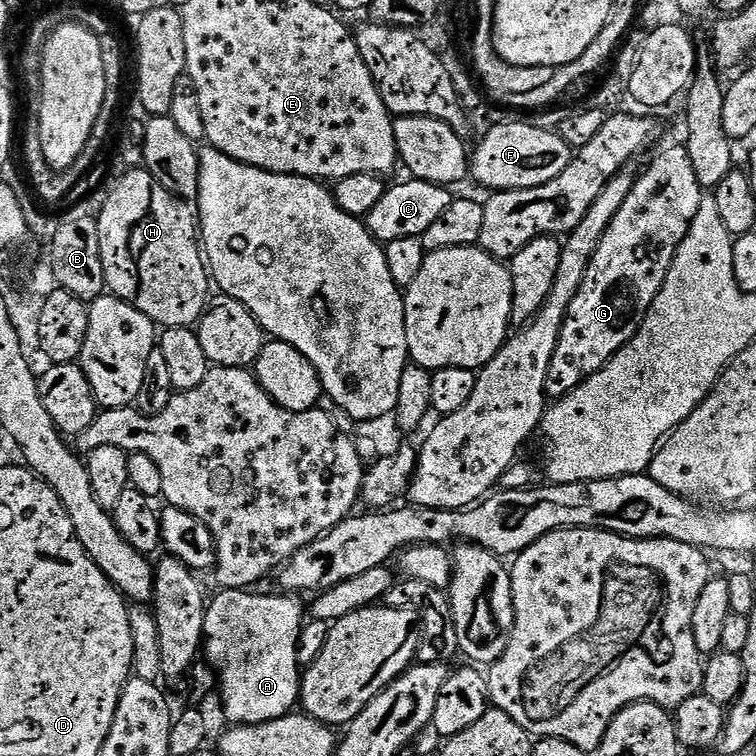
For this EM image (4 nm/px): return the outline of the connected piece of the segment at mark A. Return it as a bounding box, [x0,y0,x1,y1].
[203,590,306,726]

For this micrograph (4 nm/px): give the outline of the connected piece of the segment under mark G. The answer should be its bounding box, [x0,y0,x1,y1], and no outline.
[548,146,702,401]

